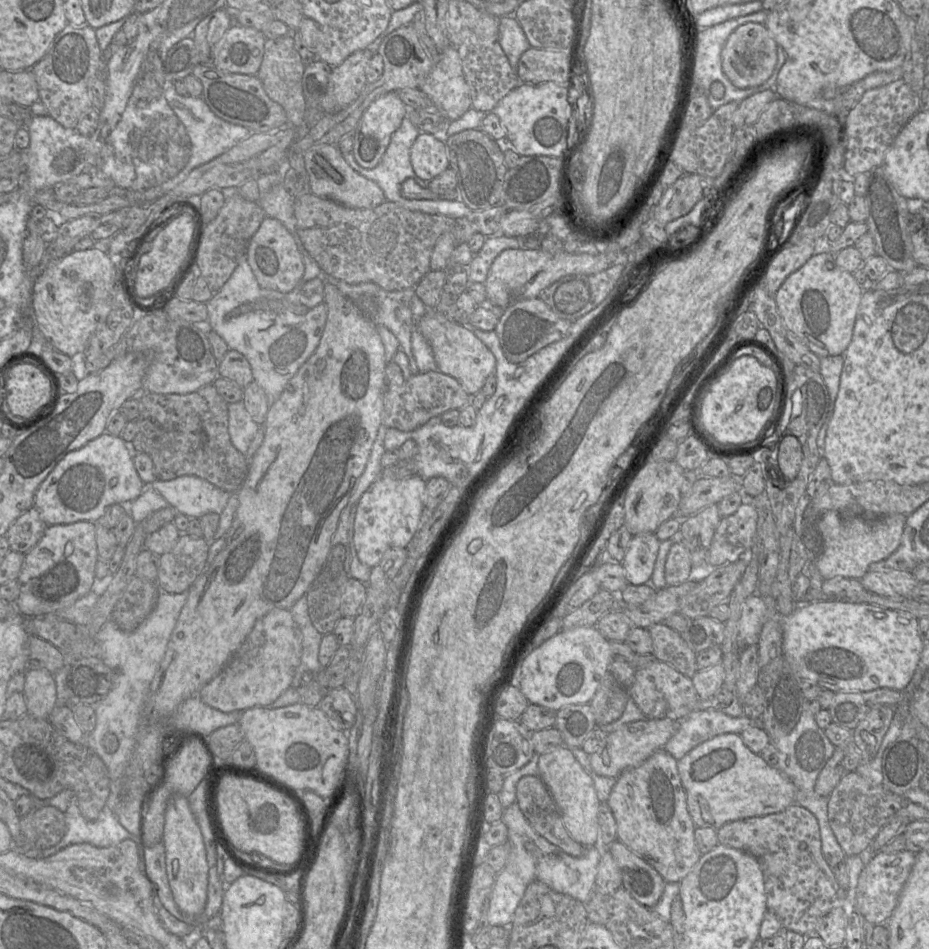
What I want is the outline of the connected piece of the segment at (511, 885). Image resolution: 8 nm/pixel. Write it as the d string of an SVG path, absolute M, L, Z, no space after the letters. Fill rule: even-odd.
M535 753L531 760L522 768L505 776L502 790L499 792L499 798L503 810L501 821L508 828L508 843L510 845L510 854L503 870L496 875L496 880L490 894L489 910L487 920L489 925L504 926L512 923L514 913L519 902L524 896L528 885L534 880L545 883L555 892L571 896L586 904L595 888L595 880L598 871L598 865L602 856L602 846L592 846L587 848L581 857L573 857L565 853L559 847L547 841L540 836L530 825L523 815L516 800L516 786L518 781L527 775L539 774L538 761L540 754ZM533 841L535 850L527 850L525 842ZM568 871L577 871L578 881L571 883L568 878Z

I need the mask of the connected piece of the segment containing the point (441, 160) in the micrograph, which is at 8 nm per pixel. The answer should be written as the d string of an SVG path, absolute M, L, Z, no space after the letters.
M420 133L411 147L411 164L416 175L431 181L449 168L445 142L432 134Z

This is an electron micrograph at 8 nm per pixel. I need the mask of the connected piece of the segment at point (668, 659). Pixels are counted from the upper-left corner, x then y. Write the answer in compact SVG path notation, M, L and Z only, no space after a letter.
M654 624L648 628L653 642L652 654L658 661L670 664L681 674L692 679L696 670L695 653L681 635L664 624Z

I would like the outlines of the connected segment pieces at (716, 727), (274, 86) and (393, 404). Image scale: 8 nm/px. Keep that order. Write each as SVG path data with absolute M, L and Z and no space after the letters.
M717 710L696 711L678 722L676 732L663 749L679 761L707 740L726 733L740 735L752 726L759 726L759 720L750 719L745 715L731 717Z
M292 33L276 39L266 39L262 63L256 76L262 82L267 95L283 107L288 124L296 128L308 126L305 123L307 103L302 90L302 76L305 67L295 48Z
M391 361L385 369L384 405L381 424L400 431L412 431L424 425L431 418L451 409L460 410L470 404L470 395L459 382L438 370L418 373L405 379L400 367Z

